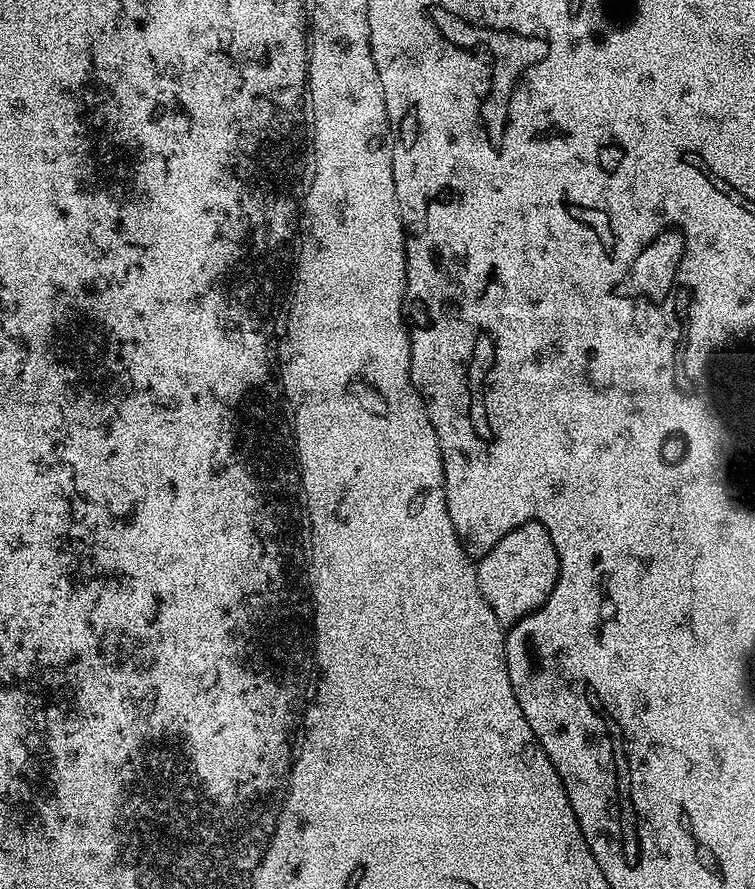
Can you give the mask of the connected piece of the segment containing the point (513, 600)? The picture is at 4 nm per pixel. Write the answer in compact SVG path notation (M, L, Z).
M536 520L508 532L476 565L479 589L502 626L514 625L544 605L560 575L557 548L549 531Z

